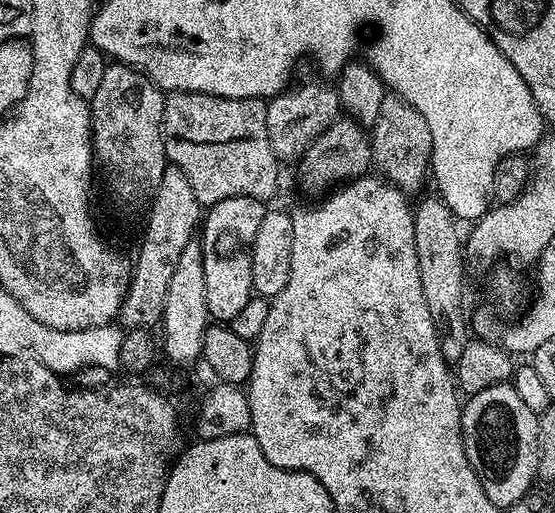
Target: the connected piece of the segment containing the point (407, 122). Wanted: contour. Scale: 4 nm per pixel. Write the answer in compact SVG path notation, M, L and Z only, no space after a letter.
M386 95L383 103L379 103L379 115L371 126L371 140L376 172L402 193L420 194L433 164L431 127L427 127L427 119L423 119L423 115L419 115L419 111L415 111L402 97Z

